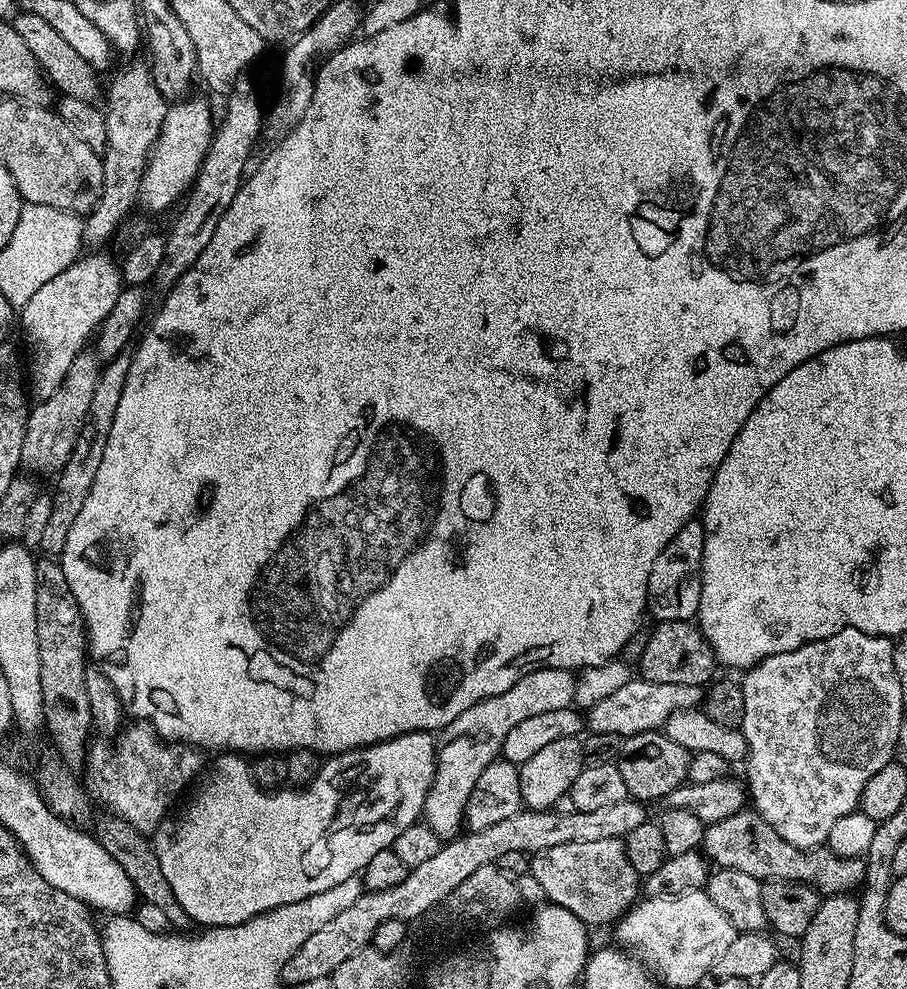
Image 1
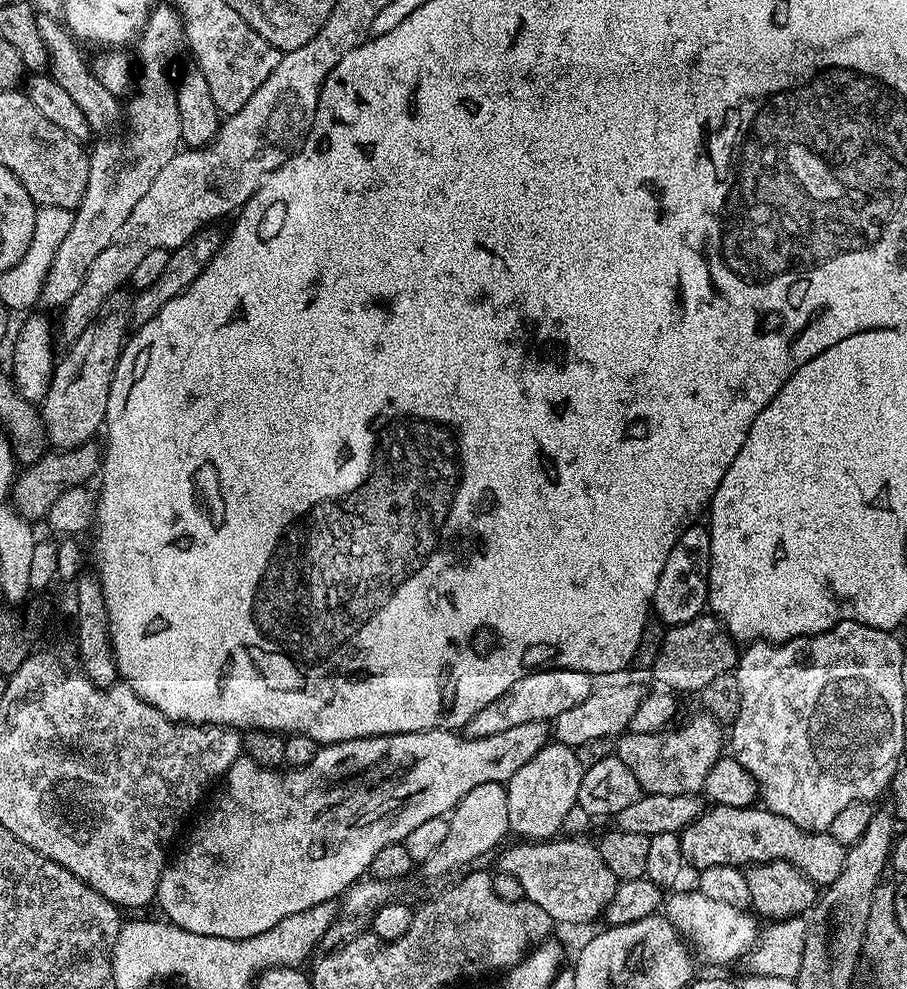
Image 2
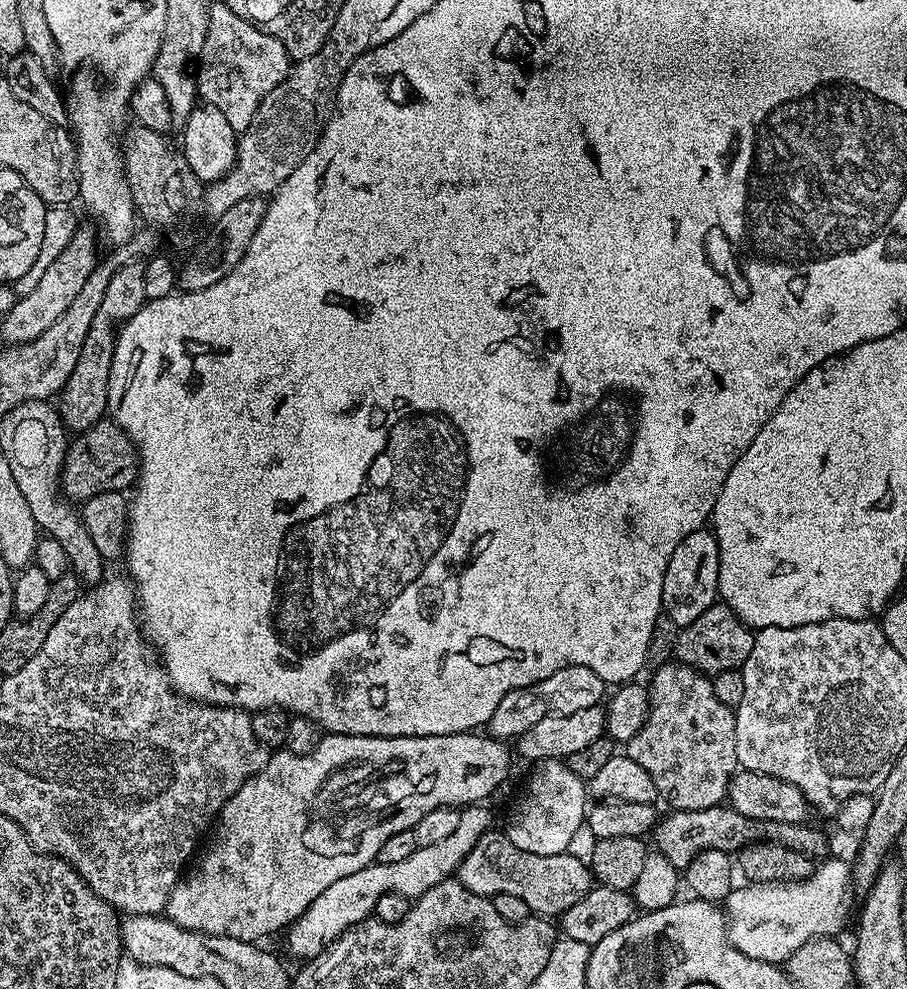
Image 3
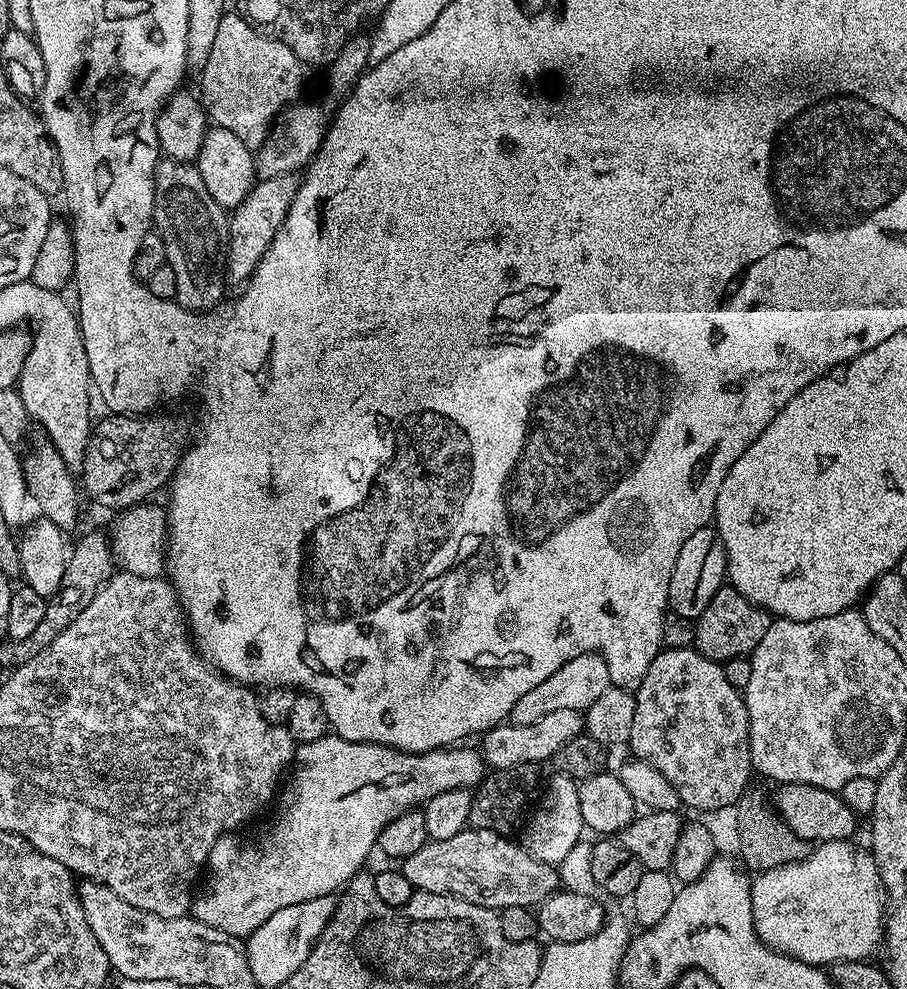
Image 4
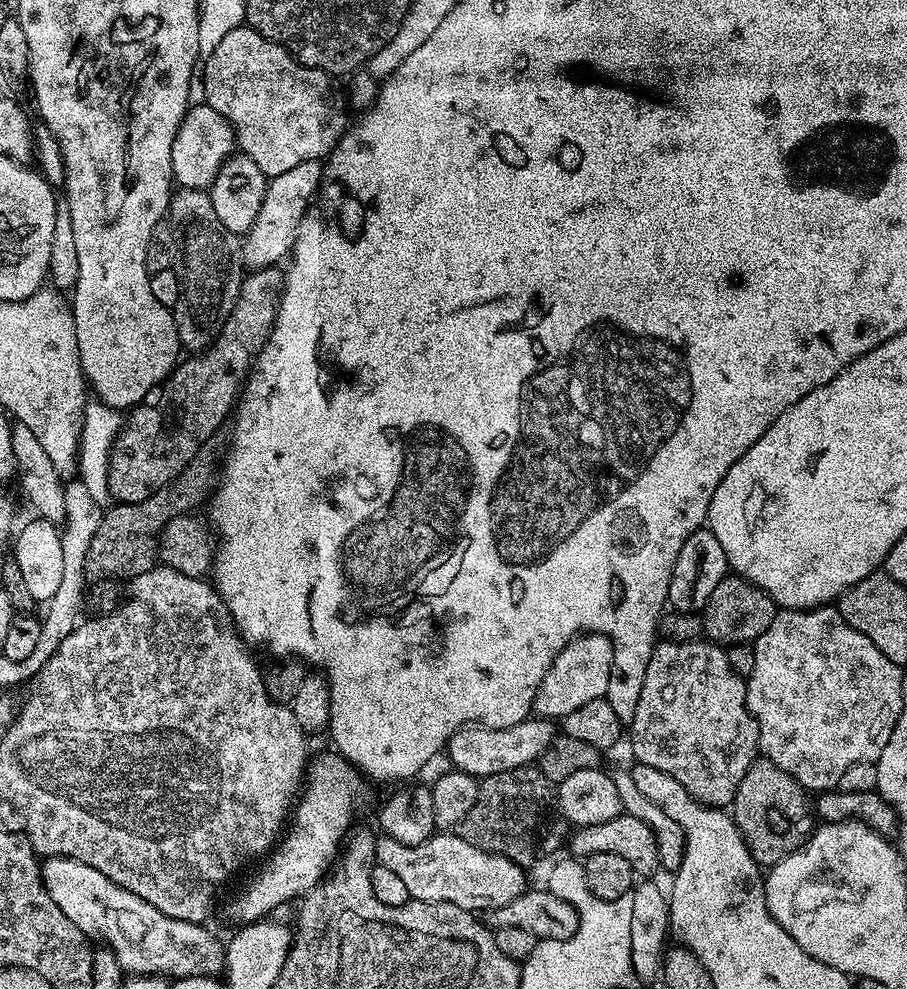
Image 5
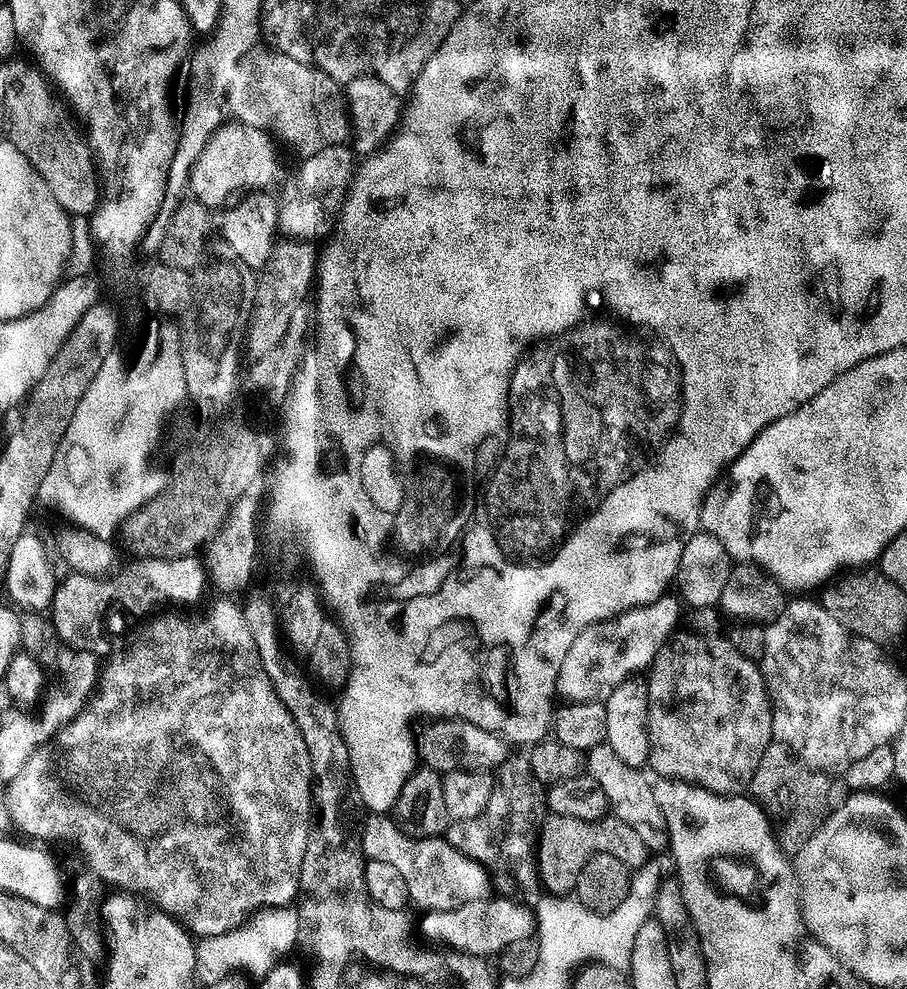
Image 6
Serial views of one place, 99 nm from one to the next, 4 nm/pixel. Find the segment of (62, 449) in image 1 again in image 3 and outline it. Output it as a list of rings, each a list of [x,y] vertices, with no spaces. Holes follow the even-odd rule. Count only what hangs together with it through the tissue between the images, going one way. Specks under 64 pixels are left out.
[[[140,258],[128,260],[110,278],[110,286],[106,286],[106,294],[102,294],[102,306],[98,306],[98,314],[94,314],[94,322],[90,322],[90,334],[86,334],[82,354],[78,354],[78,366],[74,366],[74,374],[70,374],[63,392],[59,393],[58,413],[64,427],[73,433],[84,432],[105,419],[117,329],[146,303],[146,289],[142,283],[142,277],[146,274],[144,265],[145,261]]]

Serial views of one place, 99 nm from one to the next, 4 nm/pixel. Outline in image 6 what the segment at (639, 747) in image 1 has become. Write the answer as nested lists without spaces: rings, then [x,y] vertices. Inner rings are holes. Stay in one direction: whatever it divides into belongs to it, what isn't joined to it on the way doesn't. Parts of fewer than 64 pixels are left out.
[[[687,630],[677,631],[675,634],[669,636],[668,640],[662,645],[654,654],[650,667],[646,672],[646,679],[648,682],[648,759],[647,767],[652,767],[657,777],[667,778],[669,780],[683,780],[685,784],[696,784],[699,788],[706,788],[708,791],[718,794],[719,796],[739,796],[751,785],[754,778],[754,770],[758,766],[758,762],[762,758],[762,754],[767,750],[768,745],[773,743],[774,737],[772,735],[772,706],[768,702],[768,692],[764,689],[764,675],[760,672],[760,665],[757,661],[747,660],[742,654],[738,654],[738,650],[734,650],[734,646],[723,635],[718,636],[696,636],[694,633]]]

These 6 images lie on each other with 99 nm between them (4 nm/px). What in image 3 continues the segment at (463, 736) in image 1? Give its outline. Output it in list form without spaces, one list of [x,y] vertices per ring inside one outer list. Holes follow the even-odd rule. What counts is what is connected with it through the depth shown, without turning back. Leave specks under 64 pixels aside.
[[[581,664],[563,668],[550,674],[550,678],[542,682],[510,690],[510,694],[506,694],[502,702],[498,702],[498,710],[494,710],[494,714],[488,719],[486,732],[487,735],[497,738],[521,736],[526,734],[526,730],[530,730],[530,726],[542,722],[542,718],[554,714],[574,714],[574,710],[586,710],[586,706],[600,704],[605,696],[605,682],[598,678],[598,674],[594,674],[594,670]]]

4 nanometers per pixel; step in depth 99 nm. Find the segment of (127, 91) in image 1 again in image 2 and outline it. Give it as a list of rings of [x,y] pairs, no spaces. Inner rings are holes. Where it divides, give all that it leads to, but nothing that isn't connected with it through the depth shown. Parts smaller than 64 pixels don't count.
[[[160,2],[160,5],[158,5],[158,3],[157,3],[155,5],[155,7],[153,7],[151,9],[151,11],[148,13],[148,17],[146,17],[146,19],[145,19],[144,28],[141,29],[141,31],[138,35],[138,43],[139,42],[140,42],[140,45],[138,45],[136,48],[136,56],[137,57],[135,56],[135,59],[138,61],[138,87],[135,89],[135,91],[133,91],[131,93],[130,99],[127,101],[127,103],[129,102],[129,104],[126,104],[126,120],[127,120],[127,116],[128,116],[128,133],[126,133],[124,136],[124,145],[122,145],[121,148],[119,148],[119,146],[116,145],[114,141],[104,140],[101,142],[100,145],[97,146],[96,149],[94,149],[94,150],[91,149],[90,155],[88,157],[88,161],[90,162],[90,178],[88,179],[88,185],[86,186],[86,194],[82,194],[82,202],[79,204],[79,206],[77,206],[75,208],[75,210],[72,213],[72,225],[70,226],[70,234],[66,234],[66,238],[62,238],[62,246],[58,246],[58,254],[54,254],[54,262],[50,262],[50,270],[46,274],[46,282],[44,283],[44,285],[42,286],[42,290],[40,291],[39,303],[41,305],[49,304],[50,307],[52,307],[52,308],[57,307],[56,309],[59,309],[61,306],[67,304],[67,302],[70,298],[74,298],[74,294],[78,294],[78,286],[82,286],[82,278],[86,278],[86,270],[90,270],[90,262],[94,262],[94,258],[98,258],[98,254],[102,254],[102,250],[106,250],[106,246],[110,246],[110,242],[114,242],[114,234],[118,234],[118,229],[121,228],[122,222],[126,222],[126,218],[130,218],[130,210],[134,210],[134,205],[136,205],[136,203],[138,201],[140,201],[140,199],[142,199],[142,197],[146,194],[146,190],[150,190],[150,182],[154,182],[154,178],[158,178],[158,174],[162,170],[162,166],[166,166],[166,162],[170,162],[170,158],[174,158],[174,154],[178,151],[181,151],[182,141],[180,139],[180,123],[178,122],[178,98],[176,97],[176,89],[174,87],[173,77],[172,77],[172,80],[170,77],[168,77],[168,67],[171,66],[172,59],[174,59],[175,56],[179,54],[180,48],[181,48],[181,52],[182,52],[182,45],[185,43],[184,24],[180,20],[180,15],[178,13],[176,13],[176,9],[169,6],[167,4],[167,2]]]

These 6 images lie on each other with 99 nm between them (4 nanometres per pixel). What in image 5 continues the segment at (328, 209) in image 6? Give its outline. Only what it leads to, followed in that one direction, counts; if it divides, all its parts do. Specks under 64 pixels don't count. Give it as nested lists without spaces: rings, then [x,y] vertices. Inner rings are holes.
[[[318,160],[301,162],[298,166],[294,166],[294,170],[286,170],[286,174],[278,174],[269,179],[262,210],[258,210],[258,218],[254,226],[250,226],[250,230],[242,236],[244,263],[249,269],[279,265],[281,263],[279,260],[283,256],[285,259],[291,253],[300,223],[309,215],[321,183],[322,164]]]

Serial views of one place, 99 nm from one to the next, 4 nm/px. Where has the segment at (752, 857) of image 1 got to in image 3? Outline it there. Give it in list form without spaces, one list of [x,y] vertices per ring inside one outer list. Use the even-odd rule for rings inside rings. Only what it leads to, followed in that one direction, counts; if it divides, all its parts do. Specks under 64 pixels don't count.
[[[731,806],[689,812],[672,810],[669,813],[669,816],[661,815],[657,819],[656,827],[650,833],[650,840],[655,851],[661,852],[679,870],[688,869],[690,862],[694,862],[694,858],[706,850],[722,850],[736,854],[741,848],[760,841],[781,844],[790,850],[798,850],[798,854],[806,854],[813,858],[829,855],[827,838],[818,829],[811,828],[811,823],[808,822],[791,824],[784,821],[755,821],[754,818],[746,818],[736,813]]]

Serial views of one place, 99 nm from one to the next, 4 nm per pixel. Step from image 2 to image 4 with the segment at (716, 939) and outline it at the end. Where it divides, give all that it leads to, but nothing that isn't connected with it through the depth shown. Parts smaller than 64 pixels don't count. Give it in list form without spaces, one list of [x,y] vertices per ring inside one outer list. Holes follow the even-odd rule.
[[[851,839],[826,841],[817,843],[815,847],[809,851],[808,857],[799,860],[793,864],[786,866],[778,866],[774,870],[766,870],[759,873],[752,880],[752,917],[754,918],[754,926],[756,933],[760,935],[762,943],[768,945],[769,948],[783,952],[785,956],[793,956],[795,960],[801,960],[807,964],[815,964],[817,966],[838,966],[844,960],[868,960],[871,952],[878,948],[878,941],[882,936],[884,926],[884,897],[880,887],[880,875],[876,869],[875,862],[872,861],[871,851],[859,848]]]

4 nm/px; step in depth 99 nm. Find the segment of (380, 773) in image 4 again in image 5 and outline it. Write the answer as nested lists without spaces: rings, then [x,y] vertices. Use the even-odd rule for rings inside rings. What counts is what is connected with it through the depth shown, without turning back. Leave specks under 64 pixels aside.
[[[332,752],[322,753],[307,765],[306,783],[294,808],[296,821],[292,824],[292,832],[283,833],[282,839],[263,861],[264,869],[237,894],[232,912],[240,922],[259,922],[287,900],[303,898],[333,867],[353,827],[352,815],[356,812],[356,795],[360,792],[362,776],[343,756]]]

